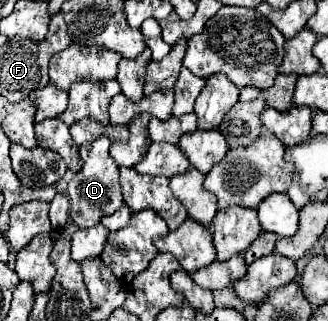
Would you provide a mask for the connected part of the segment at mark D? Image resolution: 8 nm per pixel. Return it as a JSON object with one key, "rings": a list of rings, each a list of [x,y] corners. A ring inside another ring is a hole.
{"rings":[[[101,135],[93,143],[79,147],[81,159],[83,159],[83,169],[73,175],[73,179],[69,181],[69,189],[67,189],[69,191],[67,197],[73,205],[71,217],[79,229],[97,225],[103,215],[111,215],[123,203],[123,195],[121,195],[121,187],[119,187],[119,167],[109,155],[109,145],[111,145],[109,137]]]}

